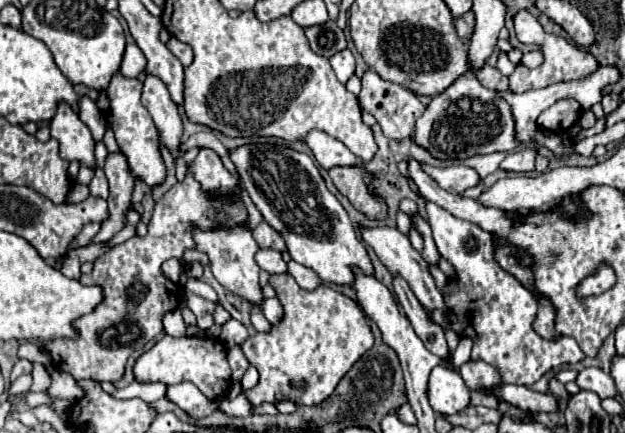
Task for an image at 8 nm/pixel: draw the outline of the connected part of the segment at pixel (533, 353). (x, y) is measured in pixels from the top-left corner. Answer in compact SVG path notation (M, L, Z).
M427 203L427 215L441 257L445 257L457 271L457 277L449 281L449 291L445 293L447 319L443 319L441 311L435 311L431 319L445 329L471 337L475 343L471 359L481 359L497 367L503 381L515 385L531 385L557 365L579 363L585 359L579 343L573 337L547 341L533 331L531 323L537 315L533 293L525 291L517 279L497 267L493 259L491 235L487 231L471 221L451 215L435 203Z

